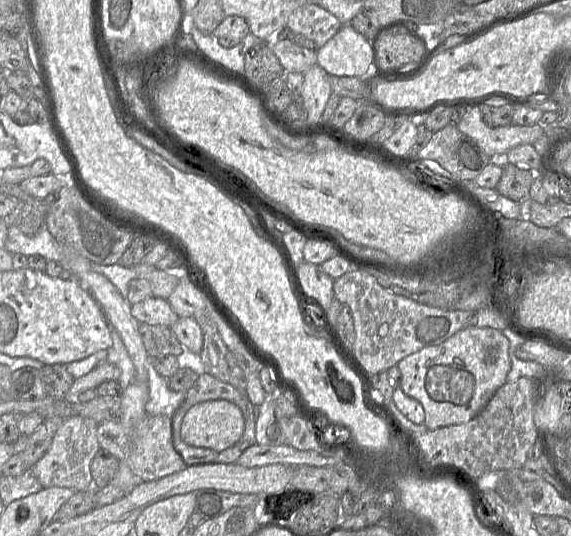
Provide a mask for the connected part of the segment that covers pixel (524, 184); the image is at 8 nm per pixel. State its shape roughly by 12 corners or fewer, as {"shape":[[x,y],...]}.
{"shape":[[503,163],[495,189],[515,202],[526,201],[534,171]]}

